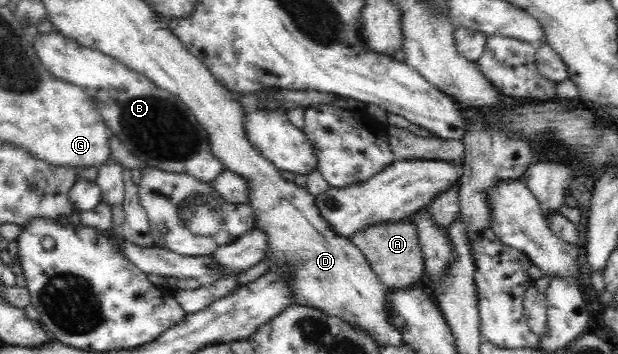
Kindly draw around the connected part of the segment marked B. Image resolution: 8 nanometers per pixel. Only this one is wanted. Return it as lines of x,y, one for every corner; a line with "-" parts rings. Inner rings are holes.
61,33
44,34
33,43
33,47
42,61
42,65
54,76
78,85
98,108
98,113
110,131
114,134
143,166
174,173
186,173
200,182
210,183
225,169
210,148
210,135
200,125
192,111
177,96
160,89
148,77
128,69
114,58
82,46
72,38

